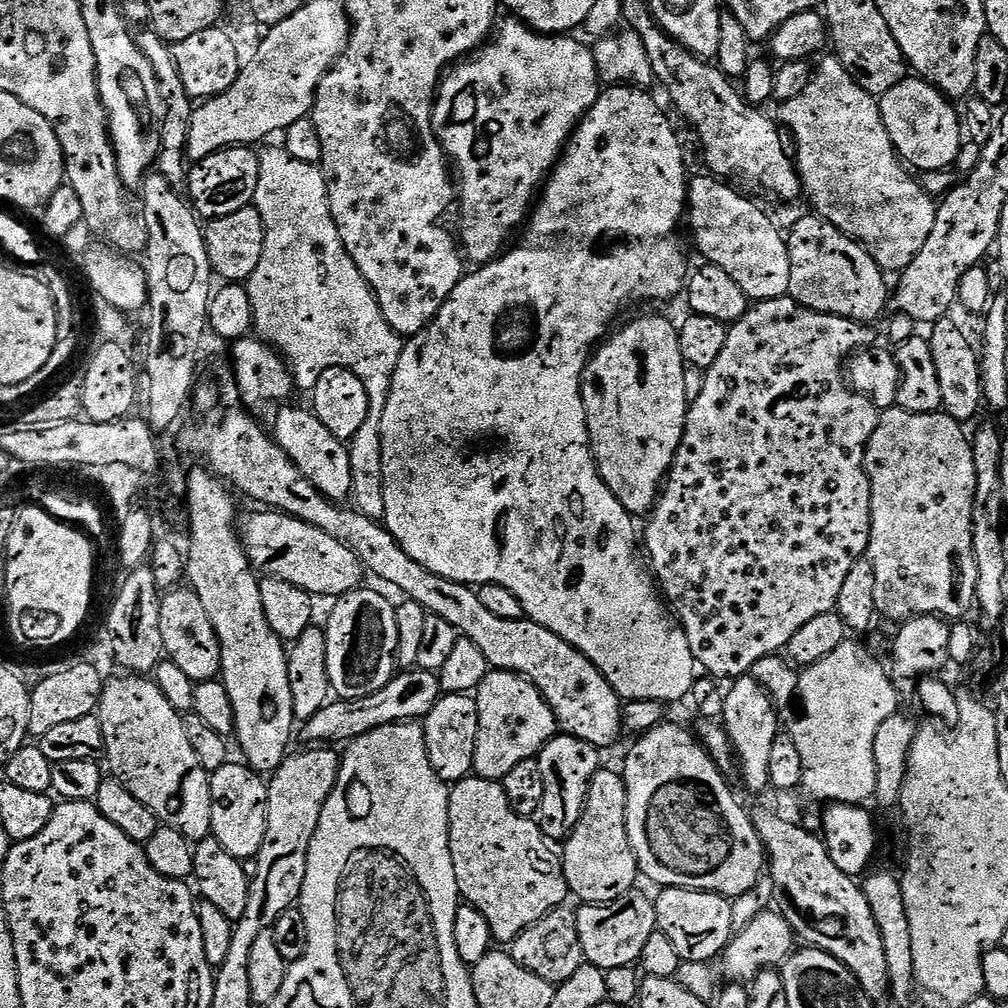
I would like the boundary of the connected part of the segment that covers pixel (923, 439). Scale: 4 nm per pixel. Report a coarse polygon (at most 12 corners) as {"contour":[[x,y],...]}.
{"contour":[[893,406],[872,479],[876,611],[977,603],[972,440]]}

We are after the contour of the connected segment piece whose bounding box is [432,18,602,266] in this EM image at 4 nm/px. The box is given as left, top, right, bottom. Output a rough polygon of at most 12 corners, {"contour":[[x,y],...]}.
{"contour":[[519,18],[443,77],[463,255],[525,227],[600,97],[592,49]]}

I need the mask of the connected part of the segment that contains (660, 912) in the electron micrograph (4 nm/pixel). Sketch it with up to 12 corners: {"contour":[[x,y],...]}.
{"contour":[[660,888],[656,926],[681,961],[715,961],[734,935],[733,901]]}

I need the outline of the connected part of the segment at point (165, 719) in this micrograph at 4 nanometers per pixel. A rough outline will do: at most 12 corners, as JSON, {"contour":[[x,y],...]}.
{"contour":[[109,679],[111,775],[161,825],[212,831],[210,773],[155,679]]}

